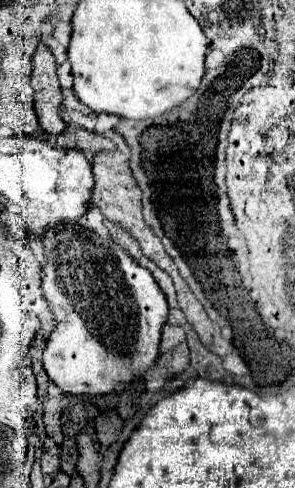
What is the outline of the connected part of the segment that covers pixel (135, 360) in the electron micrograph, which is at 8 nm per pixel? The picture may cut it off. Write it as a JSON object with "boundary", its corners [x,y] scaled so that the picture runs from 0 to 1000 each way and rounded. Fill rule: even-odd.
{"boundary":[[[207,461],[146,486],[159,543],[146,547],[146,596],[186,645],[193,670],[146,719],[146,756],[166,777],[234,809],[369,809],[397,785],[444,785],[478,773],[539,732],[546,674],[566,658],[573,625],[498,551],[458,539],[390,494],[336,486],[322,473],[261,473]]]}

